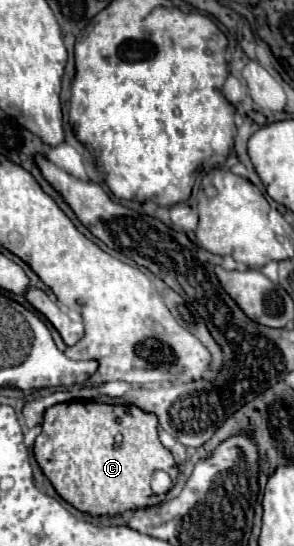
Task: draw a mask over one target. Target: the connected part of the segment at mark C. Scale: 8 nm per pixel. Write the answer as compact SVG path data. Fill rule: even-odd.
M71 402L51 406L43 418L43 432L35 440L35 458L57 494L77 510L91 516L119 516L125 510L157 506L161 504L161 496L157 496L149 486L153 470L161 468L167 470L173 480L177 478L175 458L159 442L157 416L137 406L111 406L99 402ZM115 434L123 436L121 446L115 446Z

